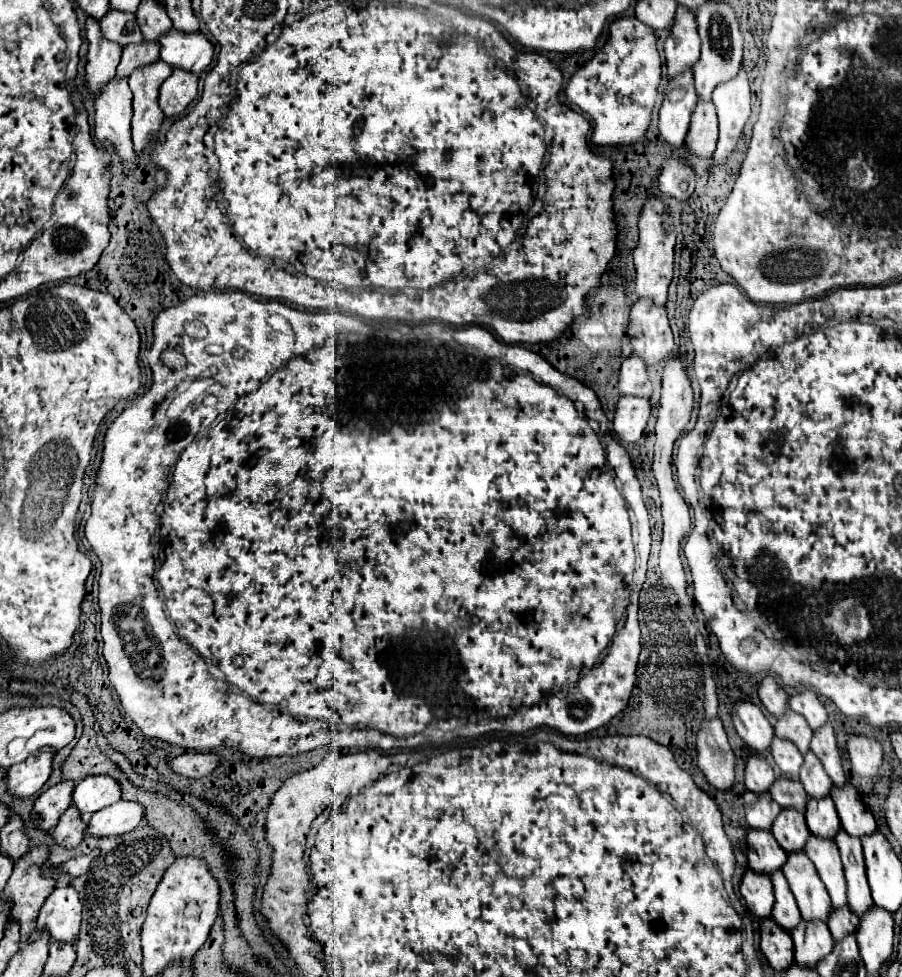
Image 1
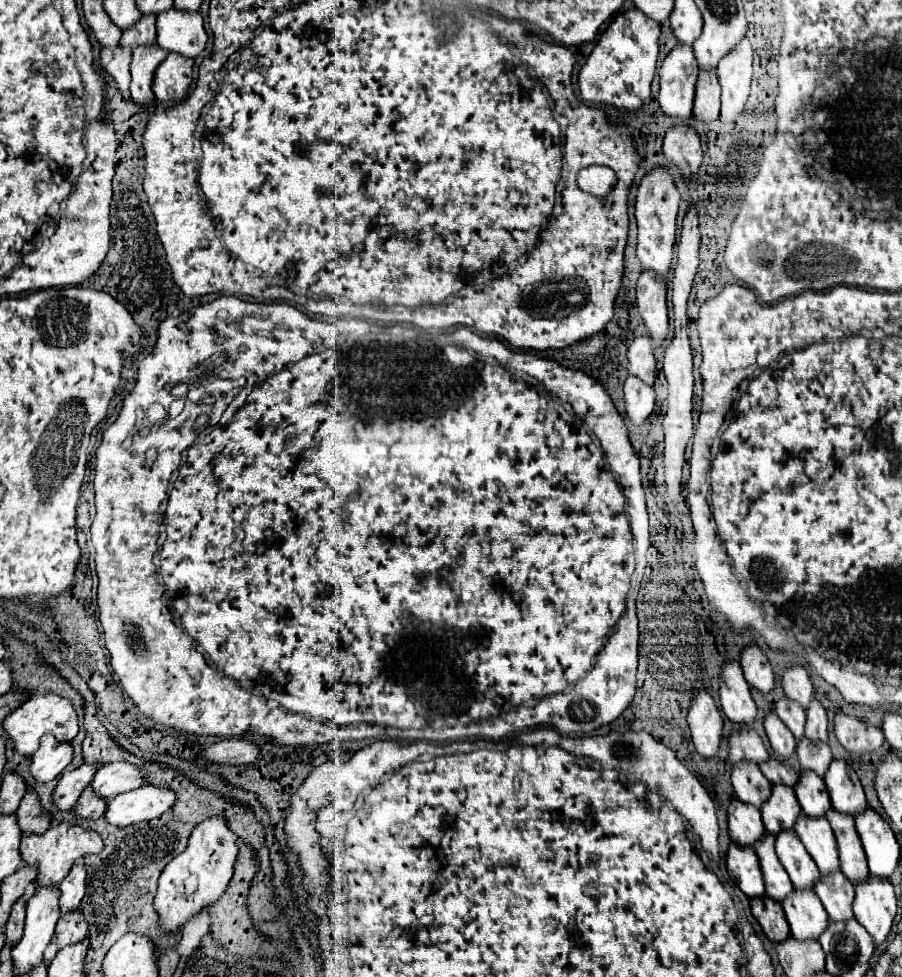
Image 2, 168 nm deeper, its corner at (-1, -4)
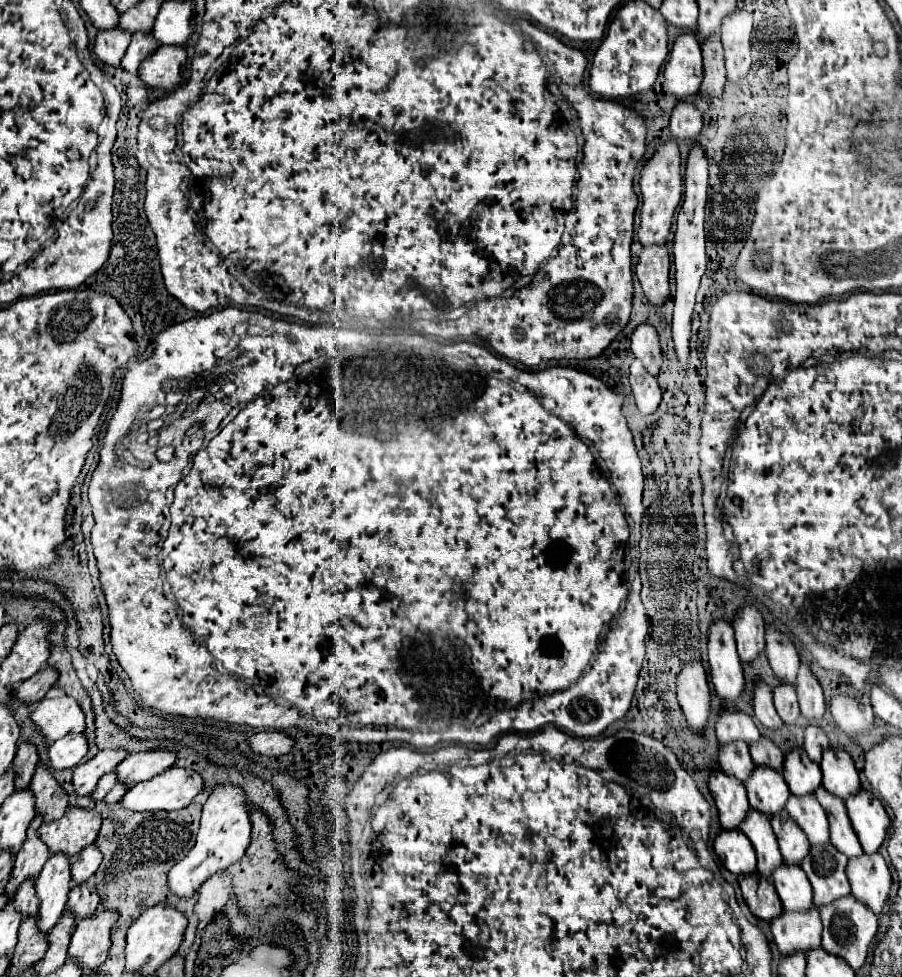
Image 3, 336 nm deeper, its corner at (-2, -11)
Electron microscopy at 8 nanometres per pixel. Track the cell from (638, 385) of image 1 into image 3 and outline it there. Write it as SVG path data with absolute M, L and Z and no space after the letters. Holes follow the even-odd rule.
M642 324L634 330L632 334L632 354L636 360L642 360L646 372L650 372L650 376L656 376L662 364L662 350L660 350L660 342L658 342L658 334L652 326Z

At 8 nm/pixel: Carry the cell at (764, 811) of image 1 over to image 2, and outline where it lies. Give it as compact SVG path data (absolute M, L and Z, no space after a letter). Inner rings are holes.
M745 759L739 765L731 767L731 785L741 801L753 803L755 807L761 807L765 797L771 793L771 783L767 777L757 769L753 761Z

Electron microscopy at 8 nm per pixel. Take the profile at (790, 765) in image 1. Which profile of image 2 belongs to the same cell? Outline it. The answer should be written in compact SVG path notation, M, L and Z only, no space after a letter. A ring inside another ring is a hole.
M769 711L769 713L765 715L763 725L765 725L765 733L767 733L769 741L771 741L773 751L775 751L781 759L785 759L787 755L791 755L791 753L795 751L797 741L795 741L795 737L793 737L793 733L783 725L783 721L777 717L775 711Z

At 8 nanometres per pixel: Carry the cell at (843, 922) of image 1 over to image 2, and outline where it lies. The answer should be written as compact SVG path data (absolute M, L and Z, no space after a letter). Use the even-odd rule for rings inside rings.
M833 871L833 873L821 875L817 879L815 891L817 891L817 895L819 895L825 911L829 913L829 919L841 921L841 919L853 917L851 903L853 903L855 887L843 875L843 871Z

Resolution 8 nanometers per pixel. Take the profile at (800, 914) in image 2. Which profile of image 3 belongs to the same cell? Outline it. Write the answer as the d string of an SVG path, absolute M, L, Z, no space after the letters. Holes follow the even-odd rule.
M782 864L774 872L774 886L786 912L808 912L814 908L812 888L800 866Z

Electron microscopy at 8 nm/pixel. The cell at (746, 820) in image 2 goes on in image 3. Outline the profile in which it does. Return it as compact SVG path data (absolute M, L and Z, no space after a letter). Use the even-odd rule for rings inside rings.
M712 772L708 786L716 800L722 828L738 830L742 826L742 820L746 820L750 812L750 802L746 800L746 788L738 780L732 780L732 776L726 776L722 772Z

